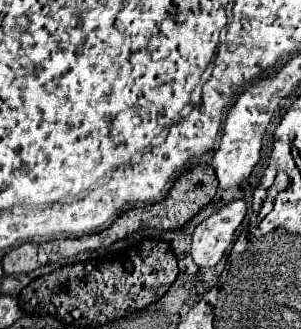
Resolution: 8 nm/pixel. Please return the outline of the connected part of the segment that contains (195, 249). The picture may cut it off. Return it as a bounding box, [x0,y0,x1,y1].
[192,200,246,268]

